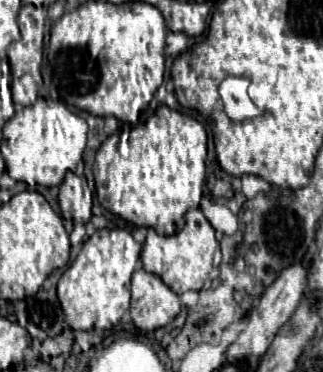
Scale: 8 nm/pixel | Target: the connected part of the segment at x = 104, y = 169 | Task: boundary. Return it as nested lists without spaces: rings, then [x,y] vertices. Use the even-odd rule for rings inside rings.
[[[162,105],[146,123],[135,126],[124,123],[100,145],[96,151],[96,163],[92,167],[96,197],[102,207],[134,223],[136,227],[152,227],[160,235],[174,235],[184,227],[186,211],[200,205],[205,186],[206,158],[207,133],[202,123]]]

